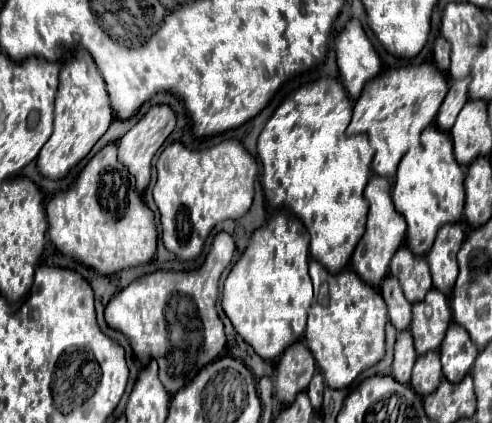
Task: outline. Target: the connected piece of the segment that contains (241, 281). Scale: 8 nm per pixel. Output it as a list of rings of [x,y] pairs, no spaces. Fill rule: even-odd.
[[[282,210],[276,216],[272,216],[262,228],[254,230],[246,252],[224,280],[224,290],[220,298],[220,306],[224,314],[232,322],[236,334],[240,334],[242,340],[248,346],[252,346],[252,350],[266,362],[278,360],[290,344],[302,338],[306,330],[306,312],[314,298],[312,282],[308,276],[308,244],[310,244],[310,236],[304,224],[296,216]]]

